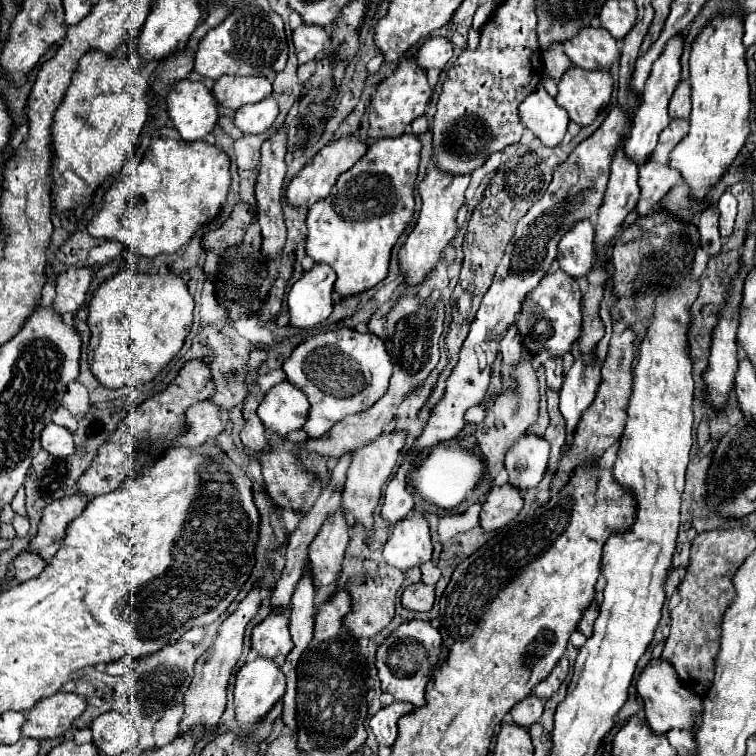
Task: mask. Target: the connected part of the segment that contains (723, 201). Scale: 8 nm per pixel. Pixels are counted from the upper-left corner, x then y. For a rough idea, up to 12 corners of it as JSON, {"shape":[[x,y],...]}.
{"shape":[[726,191],[718,201],[720,235],[732,235],[736,199]]}

